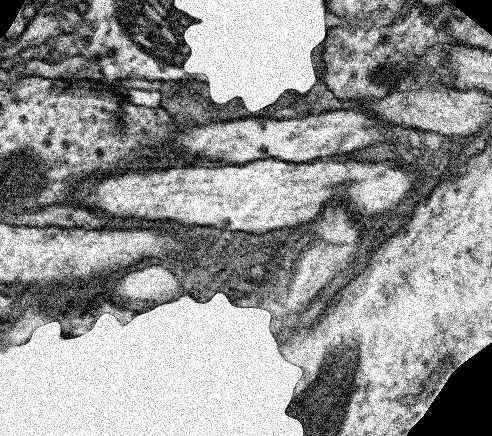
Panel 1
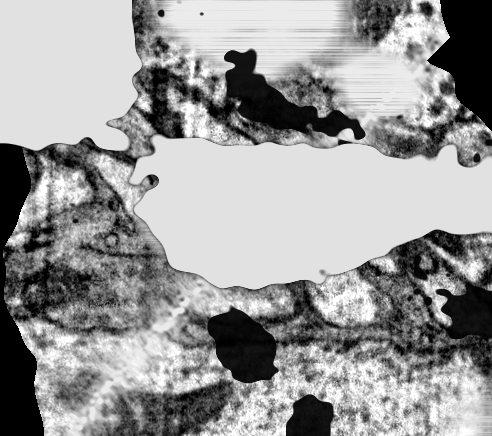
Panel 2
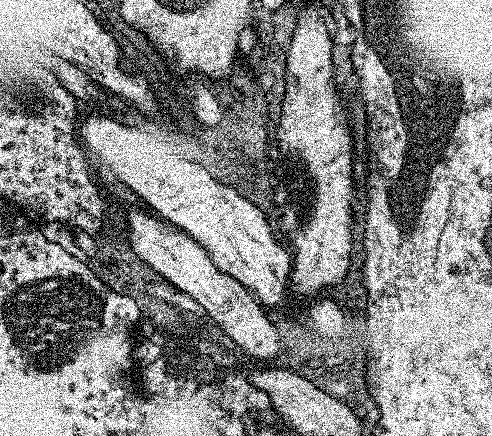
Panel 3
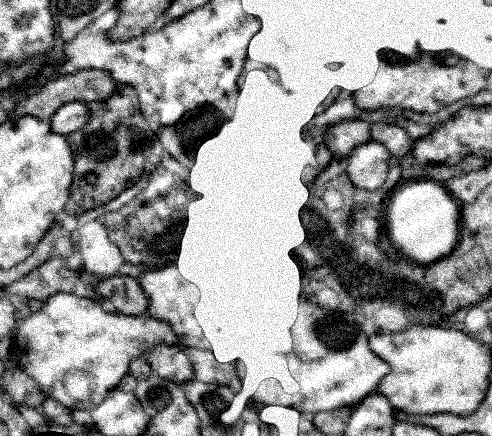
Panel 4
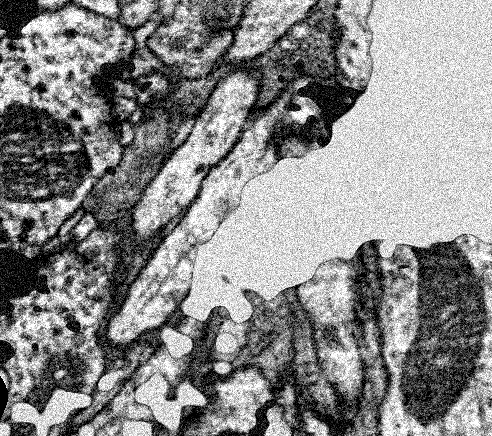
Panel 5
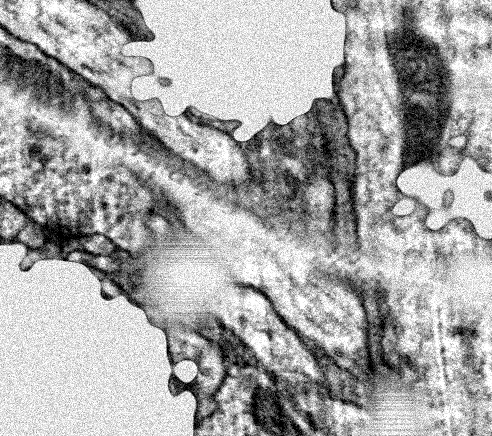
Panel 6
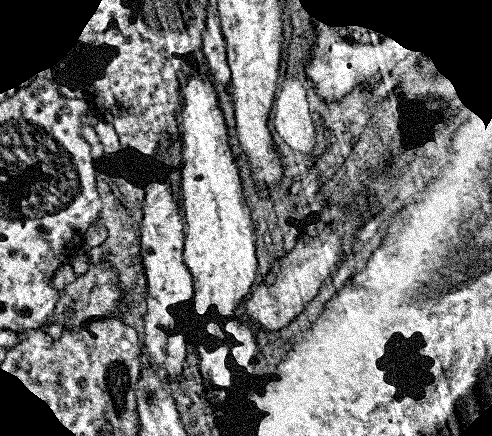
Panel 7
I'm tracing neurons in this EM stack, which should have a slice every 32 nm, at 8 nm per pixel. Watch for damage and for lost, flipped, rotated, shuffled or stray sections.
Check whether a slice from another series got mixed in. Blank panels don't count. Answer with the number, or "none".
4

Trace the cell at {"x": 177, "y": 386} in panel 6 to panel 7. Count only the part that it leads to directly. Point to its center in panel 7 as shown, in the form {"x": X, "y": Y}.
{"x": 93, "y": 296}

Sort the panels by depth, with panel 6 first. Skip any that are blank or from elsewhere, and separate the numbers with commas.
6, 2, 7, 1, 5, 3

